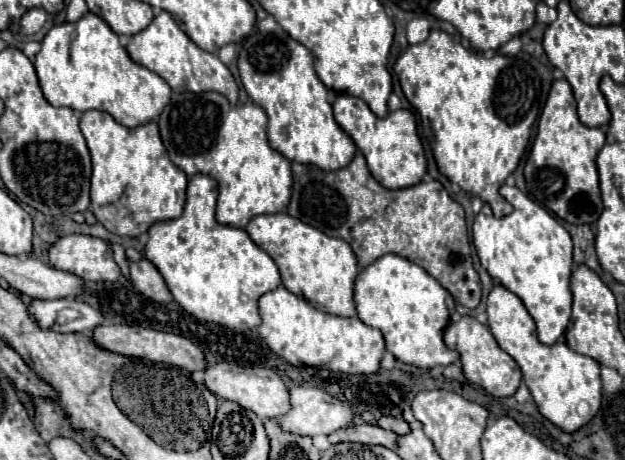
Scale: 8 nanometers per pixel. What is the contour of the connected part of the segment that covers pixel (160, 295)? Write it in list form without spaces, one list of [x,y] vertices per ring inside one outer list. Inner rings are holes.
[[[141,259],[139,263],[129,263],[129,267],[131,267],[131,281],[139,293],[143,293],[145,297],[161,305],[169,305],[173,301],[161,273],[155,269],[153,263],[149,263],[147,259]]]

